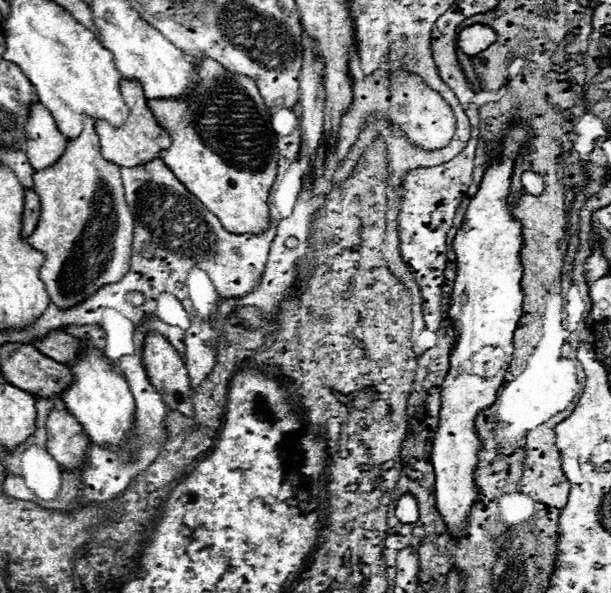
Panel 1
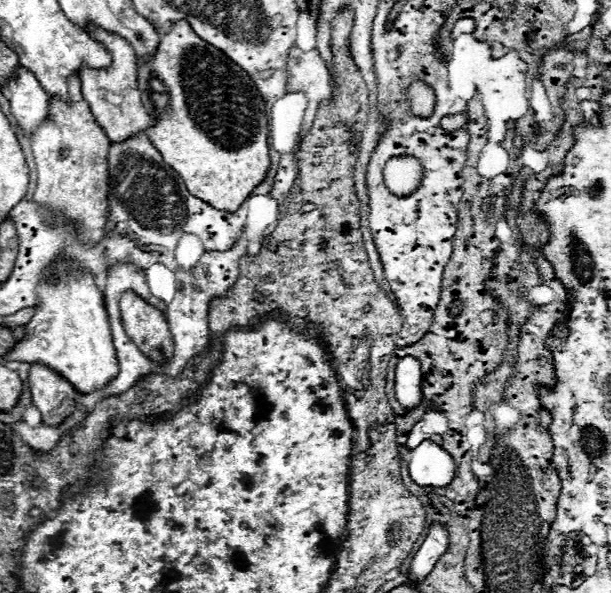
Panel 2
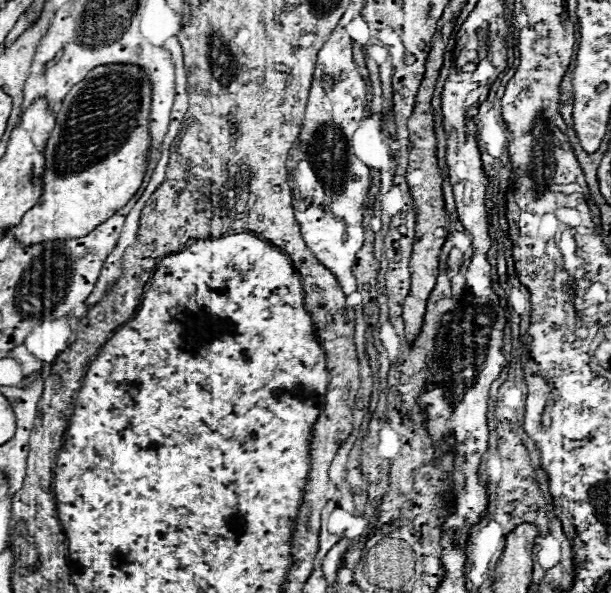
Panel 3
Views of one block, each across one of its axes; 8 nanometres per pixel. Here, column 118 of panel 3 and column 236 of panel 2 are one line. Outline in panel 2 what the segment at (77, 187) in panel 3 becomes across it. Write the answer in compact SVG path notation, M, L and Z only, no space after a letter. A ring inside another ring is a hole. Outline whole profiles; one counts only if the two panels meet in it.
M186 20L174 22L174 24L170 26L168 32L162 32L162 30L158 30L158 28L156 28L156 32L158 32L160 42L158 42L158 46L156 46L152 58L150 58L148 62L142 62L142 60L138 58L138 62L136 62L136 64L138 64L138 78L148 78L148 80L146 80L146 84L148 84L148 88L146 88L146 92L148 92L146 104L150 104L150 112L154 114L154 126L148 126L148 128L146 128L146 136L148 136L150 142L158 148L158 152L160 152L162 158L164 158L164 162L170 164L170 166L182 176L182 180L184 180L186 188L190 190L190 194L194 194L196 198L200 198L200 200L212 204L212 206L218 208L218 210L234 212L234 210L238 210L238 206L252 194L252 190L266 178L266 170L268 170L268 166L270 166L270 158L268 158L268 140L266 140L266 136L268 136L268 124L266 124L266 114L262 112L262 110L264 110L262 96L260 96L260 92L256 90L252 78L250 78L238 64L234 64L224 52L220 52L218 48L210 46L206 40L198 38Z

